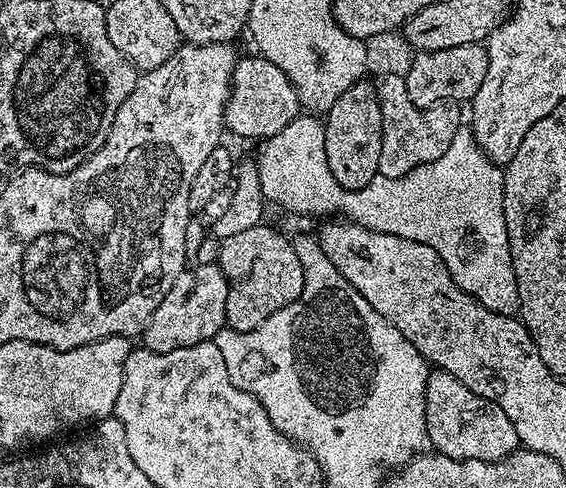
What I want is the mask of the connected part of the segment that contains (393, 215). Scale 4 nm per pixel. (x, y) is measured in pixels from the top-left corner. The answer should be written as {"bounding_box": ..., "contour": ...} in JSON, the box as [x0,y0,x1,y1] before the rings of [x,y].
{"bounding_box":[256,113,520,316],"contour":[[[310,113],[299,114],[298,118],[271,139],[261,140],[257,144],[258,161],[256,168],[264,200],[291,211],[294,215],[326,215],[339,207],[345,218],[351,223],[359,223],[370,231],[388,233],[396,237],[404,237],[408,241],[420,241],[424,245],[432,245],[436,253],[444,261],[452,281],[464,293],[468,293],[480,305],[489,311],[501,315],[517,316],[520,311],[518,302],[518,282],[514,276],[514,266],[508,245],[508,229],[504,221],[504,205],[502,204],[503,168],[494,163],[480,149],[473,130],[469,126],[459,126],[456,137],[452,137],[452,145],[444,157],[432,161],[428,165],[420,165],[399,179],[376,178],[359,191],[344,189],[332,177],[332,169],[328,169],[328,157],[324,153],[324,123],[321,118]]]}

